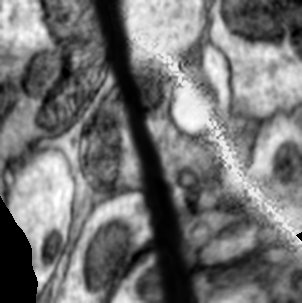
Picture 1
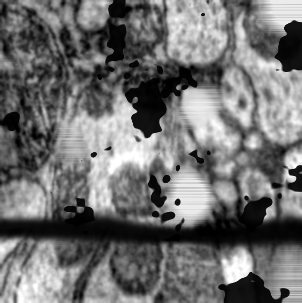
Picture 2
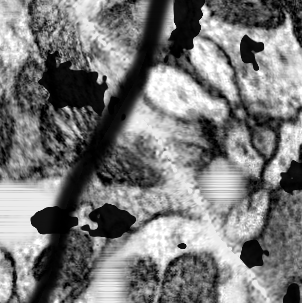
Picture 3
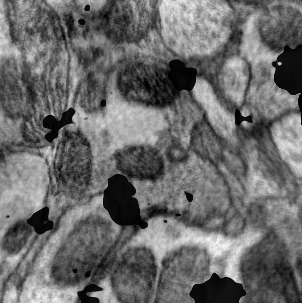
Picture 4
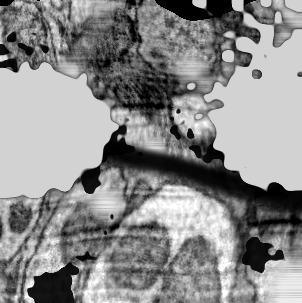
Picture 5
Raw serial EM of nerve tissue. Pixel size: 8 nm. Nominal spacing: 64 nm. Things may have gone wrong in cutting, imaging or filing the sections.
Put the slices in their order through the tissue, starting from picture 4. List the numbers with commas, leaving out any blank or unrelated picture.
4, 2, 3, 1, 5

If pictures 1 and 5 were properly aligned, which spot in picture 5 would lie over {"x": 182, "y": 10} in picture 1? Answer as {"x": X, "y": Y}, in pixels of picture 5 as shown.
{"x": 193, "y": 44}

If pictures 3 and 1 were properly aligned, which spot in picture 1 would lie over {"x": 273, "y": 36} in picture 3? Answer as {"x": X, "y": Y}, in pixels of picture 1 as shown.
{"x": 269, "y": 47}

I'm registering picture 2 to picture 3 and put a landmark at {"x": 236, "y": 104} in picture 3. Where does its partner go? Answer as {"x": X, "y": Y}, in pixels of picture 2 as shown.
{"x": 248, "y": 134}

